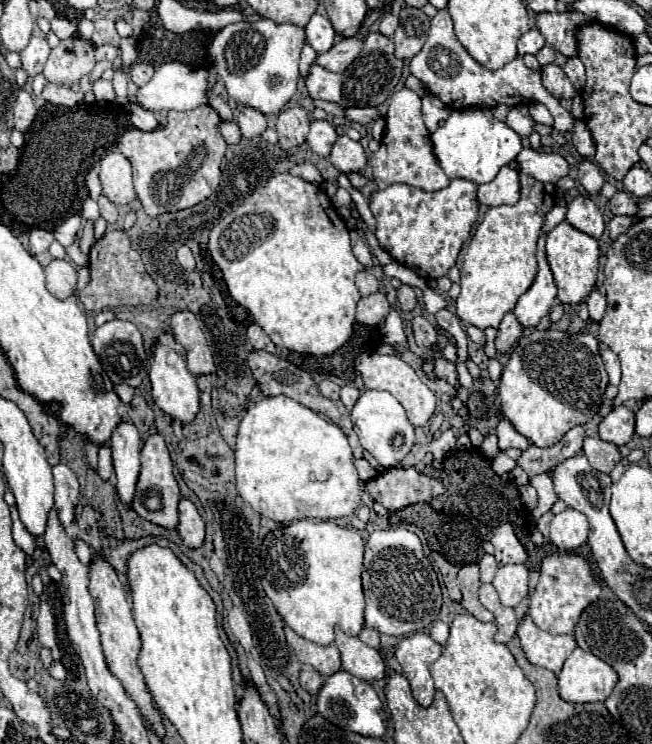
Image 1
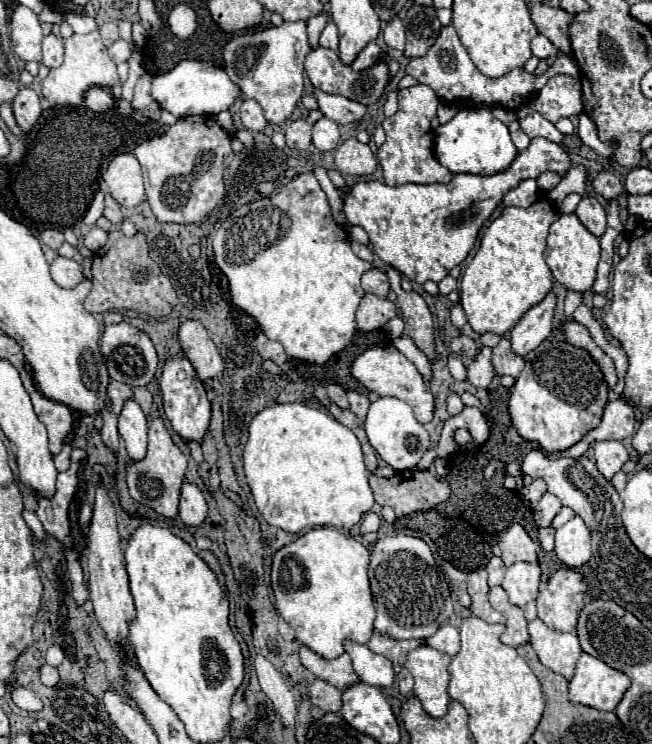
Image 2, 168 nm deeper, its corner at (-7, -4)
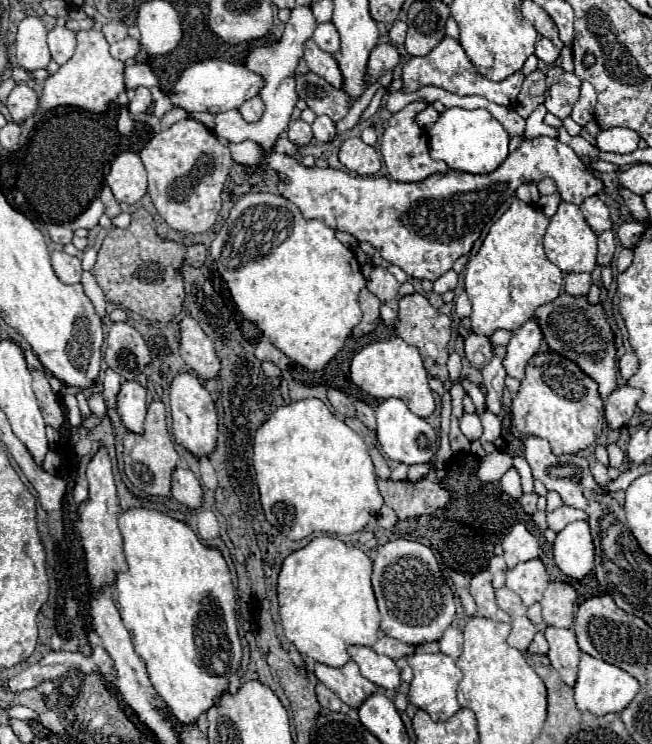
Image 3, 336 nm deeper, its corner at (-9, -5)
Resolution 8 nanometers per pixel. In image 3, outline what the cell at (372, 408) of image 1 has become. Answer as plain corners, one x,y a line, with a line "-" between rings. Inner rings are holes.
400,398
384,400
376,410
376,420
378,420
380,448
390,460
396,460
396,462
402,462
408,466
434,460
434,456
438,452
438,438
436,438
434,428
424,418
412,414

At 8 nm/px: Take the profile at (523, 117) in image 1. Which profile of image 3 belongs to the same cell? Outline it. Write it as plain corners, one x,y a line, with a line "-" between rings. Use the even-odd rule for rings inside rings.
540,104
532,116
526,120
526,132
524,132
524,138
538,138
538,136
550,136
550,138
556,138
558,136
558,130
552,128
552,126
546,126
544,124
544,116
546,116
546,106

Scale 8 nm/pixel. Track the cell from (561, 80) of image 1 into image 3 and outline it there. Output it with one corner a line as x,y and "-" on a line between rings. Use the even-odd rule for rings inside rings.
552,66
546,72
546,84
548,84
548,94
546,94
546,108
558,118
568,118
572,112
572,106
576,104
580,96
580,80
572,74
566,72
560,66

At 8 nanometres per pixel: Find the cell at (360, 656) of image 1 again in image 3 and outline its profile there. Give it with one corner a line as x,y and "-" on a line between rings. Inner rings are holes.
350,646
348,652
352,660
360,666
362,676
366,676
376,686
386,690
396,690
400,686
400,674
392,658
380,656
368,646

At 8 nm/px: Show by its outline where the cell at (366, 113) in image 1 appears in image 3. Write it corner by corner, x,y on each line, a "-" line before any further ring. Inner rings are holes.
314,72
296,74
296,92
302,100
306,100
308,108
314,114
326,114
334,122
342,120
348,114
350,98
346,92
330,86

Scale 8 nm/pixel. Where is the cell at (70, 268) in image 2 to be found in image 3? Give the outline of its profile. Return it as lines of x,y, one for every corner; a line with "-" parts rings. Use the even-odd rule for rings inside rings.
54,250
52,252
52,268
54,268
56,276
64,284
76,284
76,282
80,282
82,266
80,266
80,260
76,256
70,256
70,254
62,252
62,250

